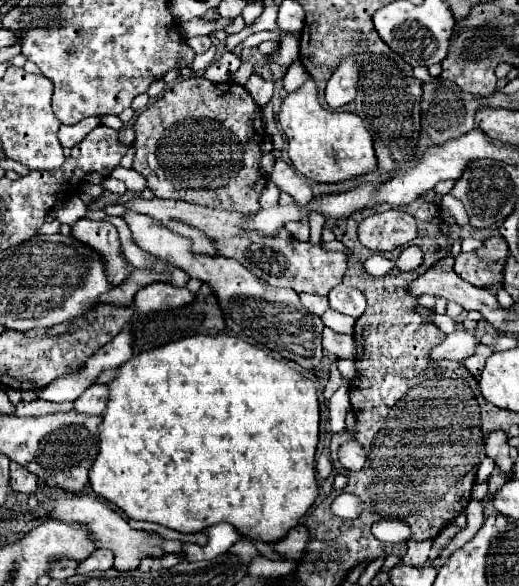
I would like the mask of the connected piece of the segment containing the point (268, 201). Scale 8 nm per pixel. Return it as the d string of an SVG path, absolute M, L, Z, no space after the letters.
M269 182L269 186L265 186L259 202L261 202L261 206L273 206L273 204L277 204L277 200L279 200L279 188L273 182Z

